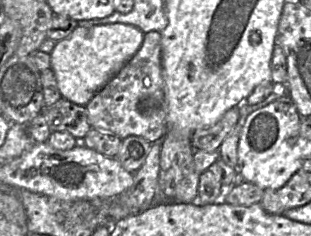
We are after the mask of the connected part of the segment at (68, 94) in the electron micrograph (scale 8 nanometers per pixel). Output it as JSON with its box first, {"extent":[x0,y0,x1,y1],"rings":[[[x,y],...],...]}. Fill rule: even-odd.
{"extent":[50,23,144,106],"rings":[[[114,23],[92,27],[76,27],[72,33],[56,42],[50,53],[51,69],[63,98],[86,106],[136,54],[144,33],[132,25]]]}

